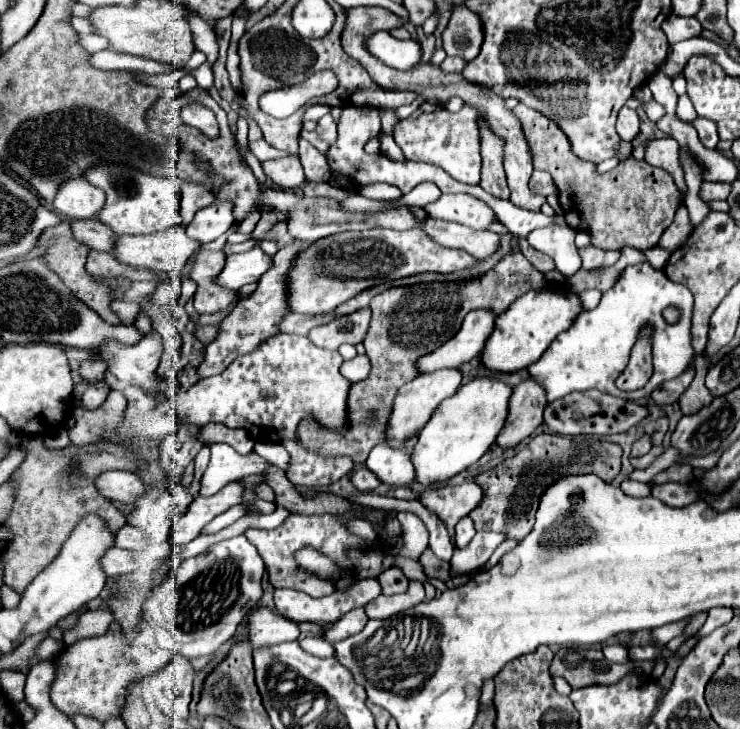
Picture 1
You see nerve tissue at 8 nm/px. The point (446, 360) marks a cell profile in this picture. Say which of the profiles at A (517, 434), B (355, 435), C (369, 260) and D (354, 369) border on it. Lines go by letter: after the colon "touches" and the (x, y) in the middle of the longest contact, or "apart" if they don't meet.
A: apart
B: touches (455, 334)
C: apart
D: apart

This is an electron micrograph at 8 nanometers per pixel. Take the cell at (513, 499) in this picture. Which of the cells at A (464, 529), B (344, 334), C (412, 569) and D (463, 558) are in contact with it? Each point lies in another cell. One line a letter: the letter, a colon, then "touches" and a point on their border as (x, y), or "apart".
A: touches (472, 522)
B: apart
C: apart
D: touches (493, 531)

